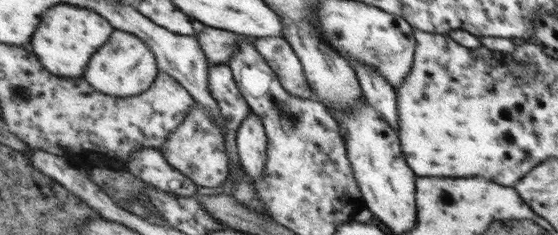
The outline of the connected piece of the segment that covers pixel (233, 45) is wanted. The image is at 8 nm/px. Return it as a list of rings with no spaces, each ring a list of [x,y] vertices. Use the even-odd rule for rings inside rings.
[[[205,26],[197,37],[206,59],[211,64],[229,64],[232,55],[238,51],[242,41],[252,39],[254,42],[257,39],[228,31],[227,29],[218,29],[210,26]]]

